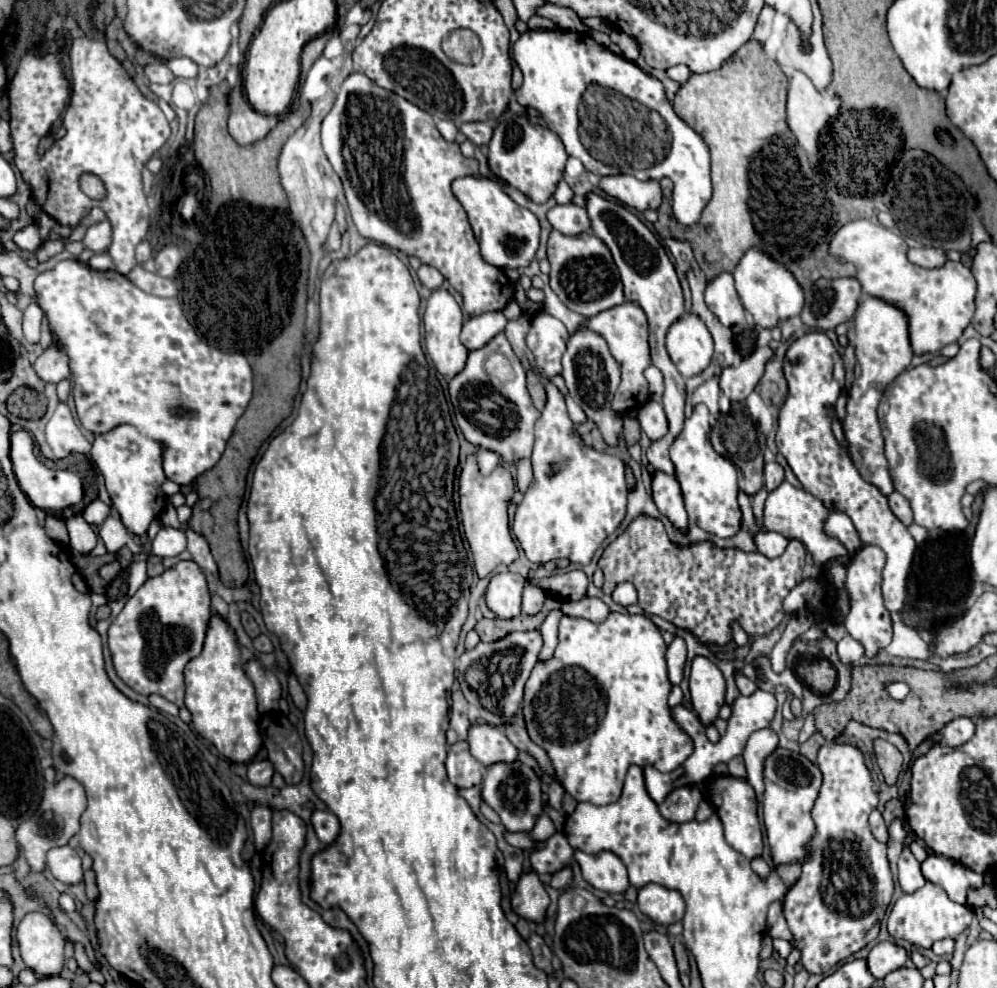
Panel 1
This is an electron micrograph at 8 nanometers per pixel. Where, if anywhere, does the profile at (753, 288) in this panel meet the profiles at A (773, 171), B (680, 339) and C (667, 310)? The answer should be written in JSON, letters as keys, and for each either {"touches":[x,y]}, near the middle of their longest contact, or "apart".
{"A":{"touches":[777,259]},"B":"apart","C":"apart"}

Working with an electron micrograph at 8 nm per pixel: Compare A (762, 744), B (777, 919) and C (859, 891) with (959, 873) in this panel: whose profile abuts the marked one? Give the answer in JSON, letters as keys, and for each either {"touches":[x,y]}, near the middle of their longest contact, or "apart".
{"A":"apart","B":"apart","C":"apart"}

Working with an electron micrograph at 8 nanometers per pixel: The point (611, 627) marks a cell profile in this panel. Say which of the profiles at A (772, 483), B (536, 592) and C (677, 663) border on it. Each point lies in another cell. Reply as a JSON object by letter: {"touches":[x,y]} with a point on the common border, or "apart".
{"A":"apart","B":"apart","C":{"touches":[667,667]}}

